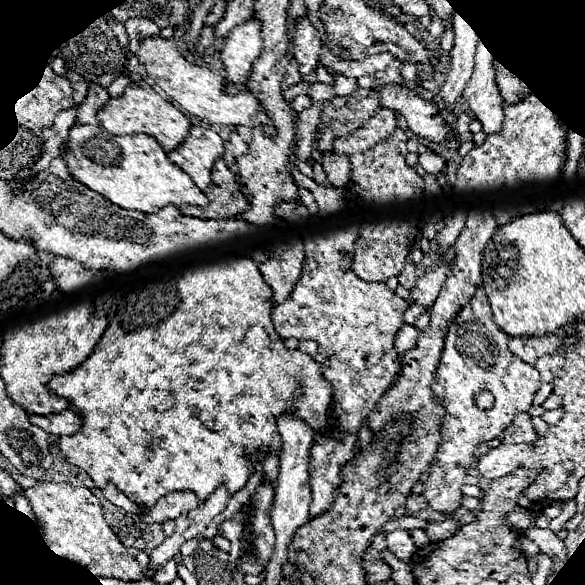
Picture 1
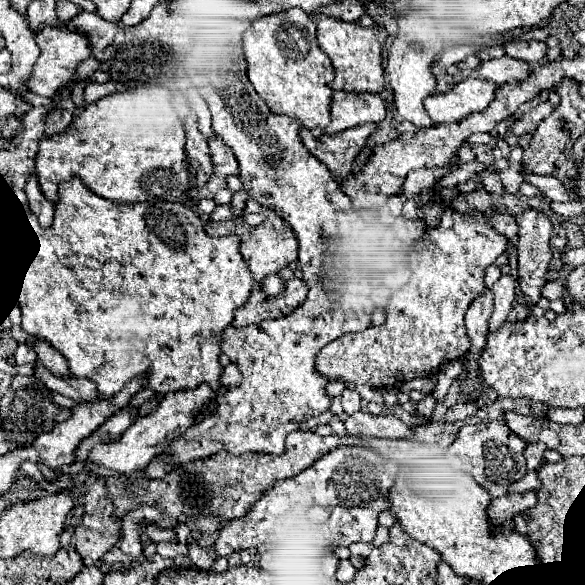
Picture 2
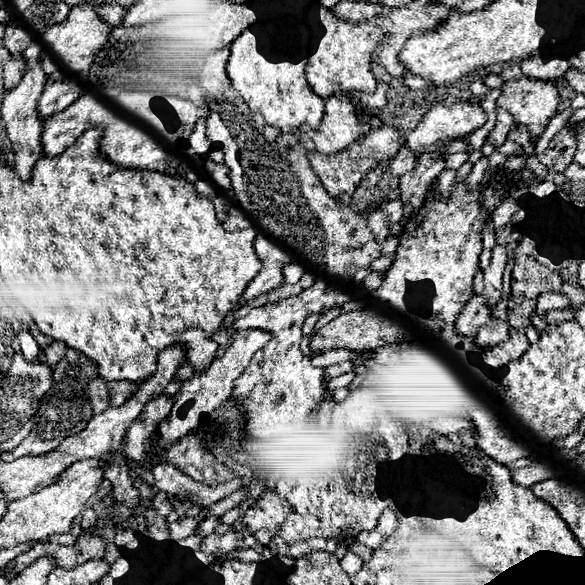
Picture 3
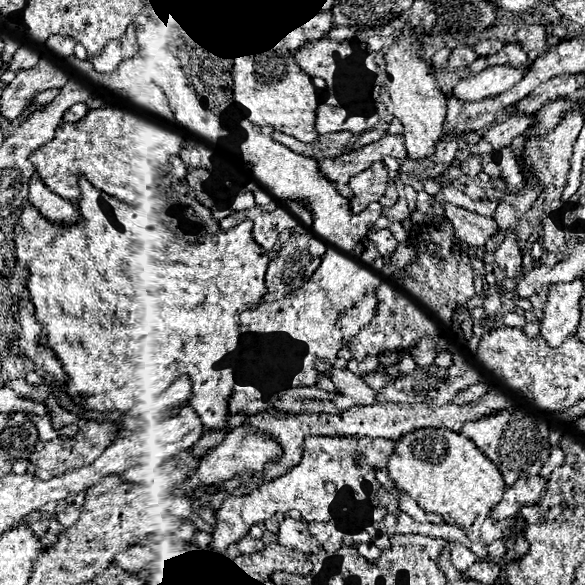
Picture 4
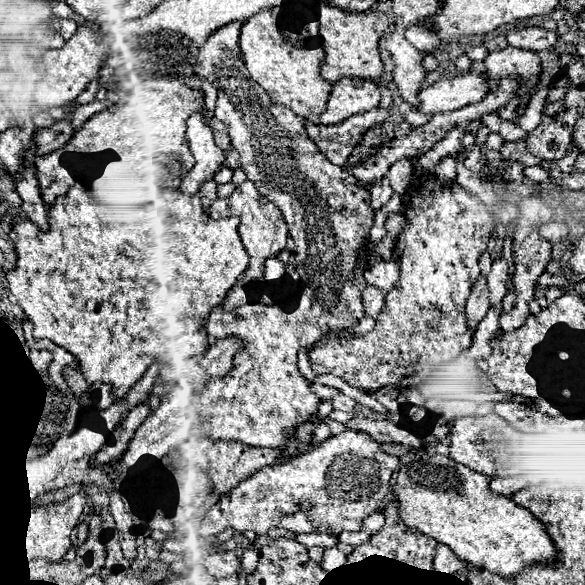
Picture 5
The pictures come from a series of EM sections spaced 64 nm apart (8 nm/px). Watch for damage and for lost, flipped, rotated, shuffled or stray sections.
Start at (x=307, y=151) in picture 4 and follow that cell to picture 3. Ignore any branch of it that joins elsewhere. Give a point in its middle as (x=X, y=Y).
(x=340, y=175)

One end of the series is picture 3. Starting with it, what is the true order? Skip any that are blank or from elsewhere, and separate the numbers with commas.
3, 5, 2, 1, 4

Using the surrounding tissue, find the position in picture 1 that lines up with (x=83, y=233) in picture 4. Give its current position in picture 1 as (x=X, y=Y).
(x=105, y=411)

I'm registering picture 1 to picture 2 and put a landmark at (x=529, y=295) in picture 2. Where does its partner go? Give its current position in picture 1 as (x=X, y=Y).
(x=452, y=143)

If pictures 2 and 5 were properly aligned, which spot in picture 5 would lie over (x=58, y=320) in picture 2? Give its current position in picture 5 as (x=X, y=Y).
(x=67, y=327)

